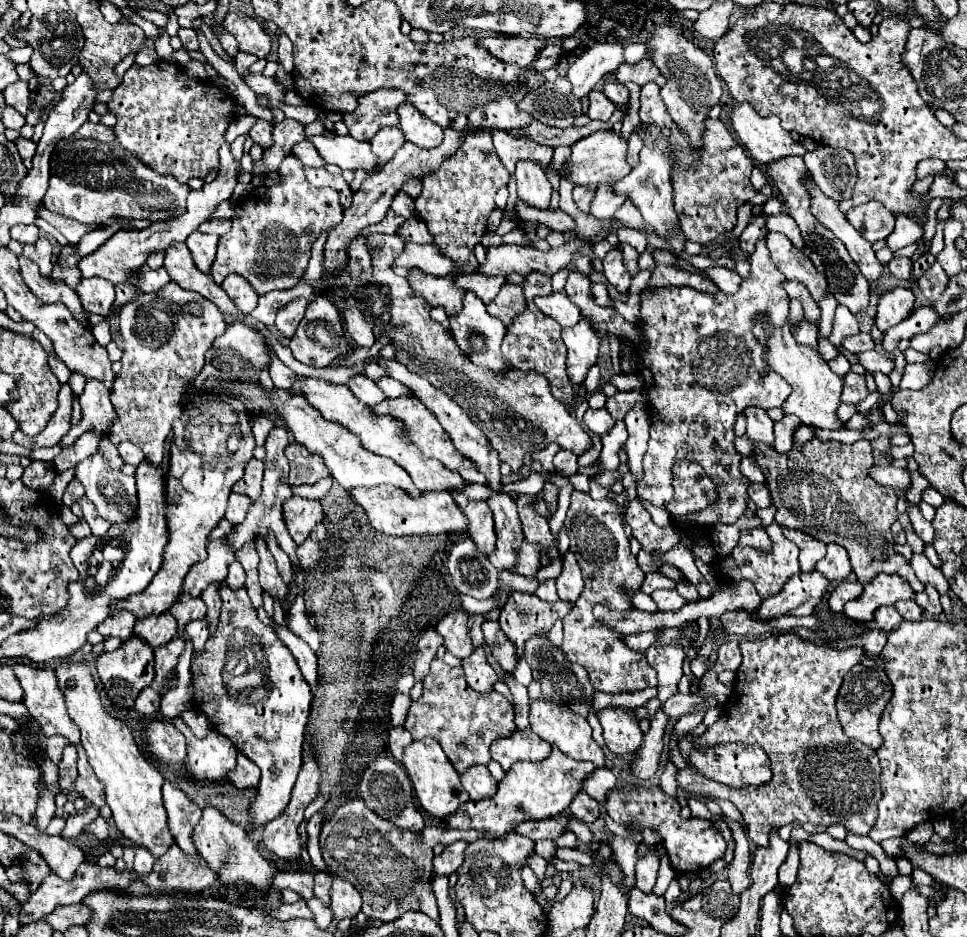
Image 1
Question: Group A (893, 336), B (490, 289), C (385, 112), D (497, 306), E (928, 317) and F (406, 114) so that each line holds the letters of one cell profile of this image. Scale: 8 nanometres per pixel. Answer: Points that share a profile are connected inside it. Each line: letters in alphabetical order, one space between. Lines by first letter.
A E
B
C
D
F

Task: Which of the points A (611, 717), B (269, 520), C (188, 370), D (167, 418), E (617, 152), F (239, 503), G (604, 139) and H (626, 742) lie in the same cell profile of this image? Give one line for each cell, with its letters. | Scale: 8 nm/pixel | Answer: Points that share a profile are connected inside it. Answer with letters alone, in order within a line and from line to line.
A H
B
C D
E G
F

